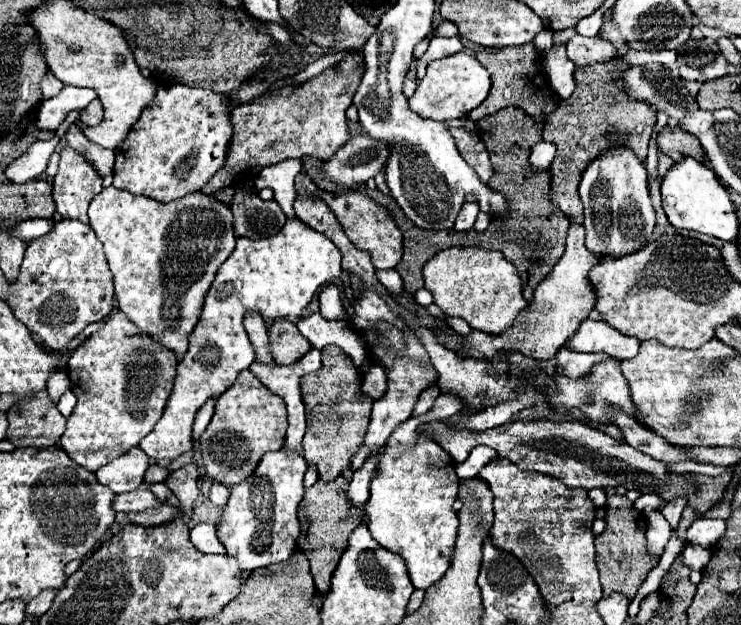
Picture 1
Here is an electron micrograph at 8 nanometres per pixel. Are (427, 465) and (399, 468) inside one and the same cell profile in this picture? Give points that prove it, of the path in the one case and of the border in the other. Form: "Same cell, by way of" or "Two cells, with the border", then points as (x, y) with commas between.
Same cell, by way of (423, 460)

